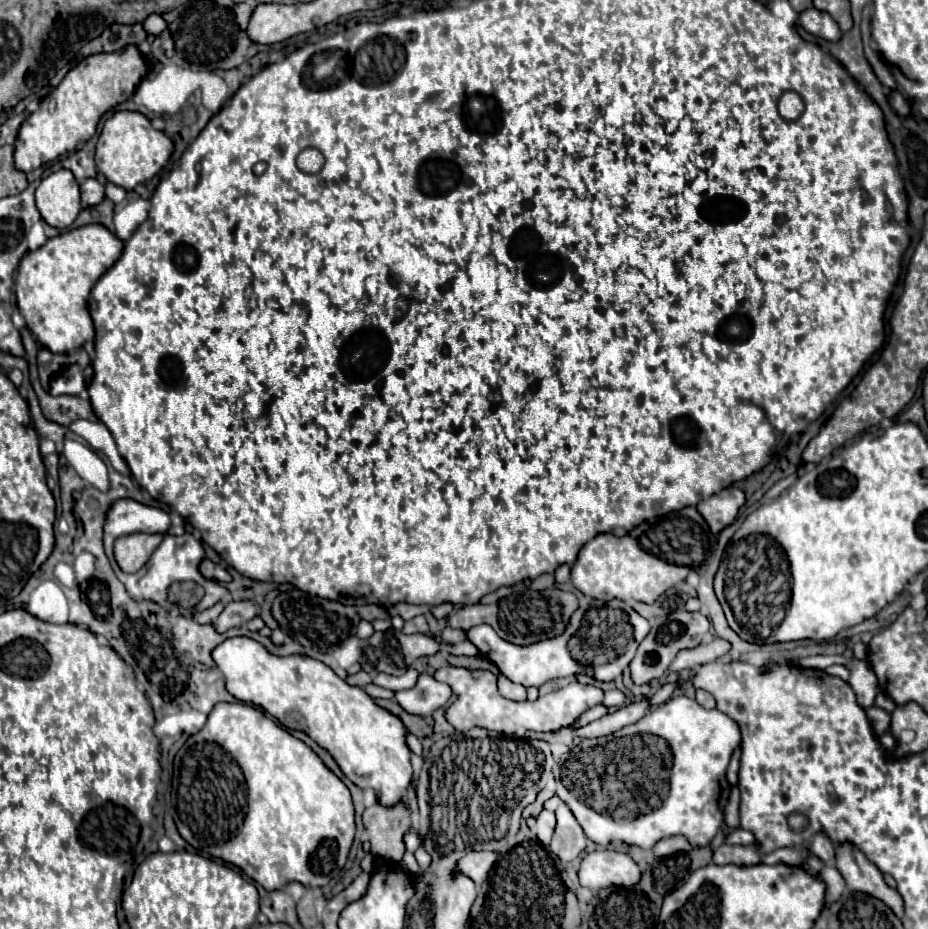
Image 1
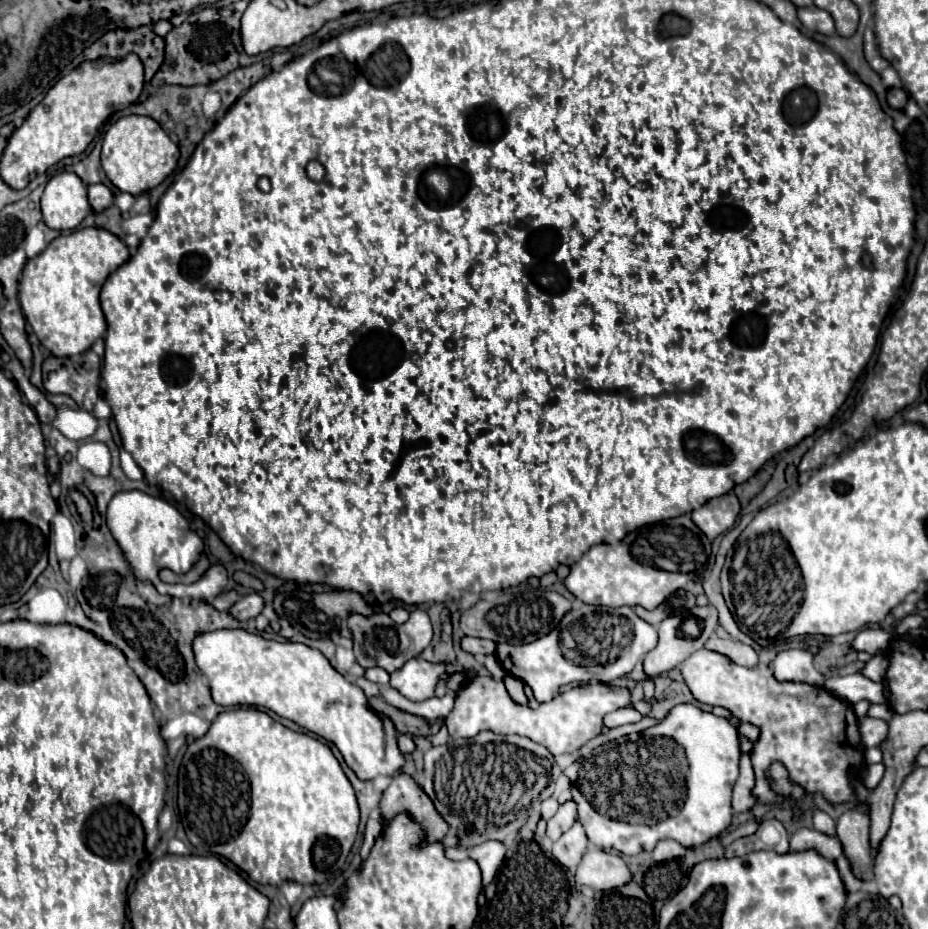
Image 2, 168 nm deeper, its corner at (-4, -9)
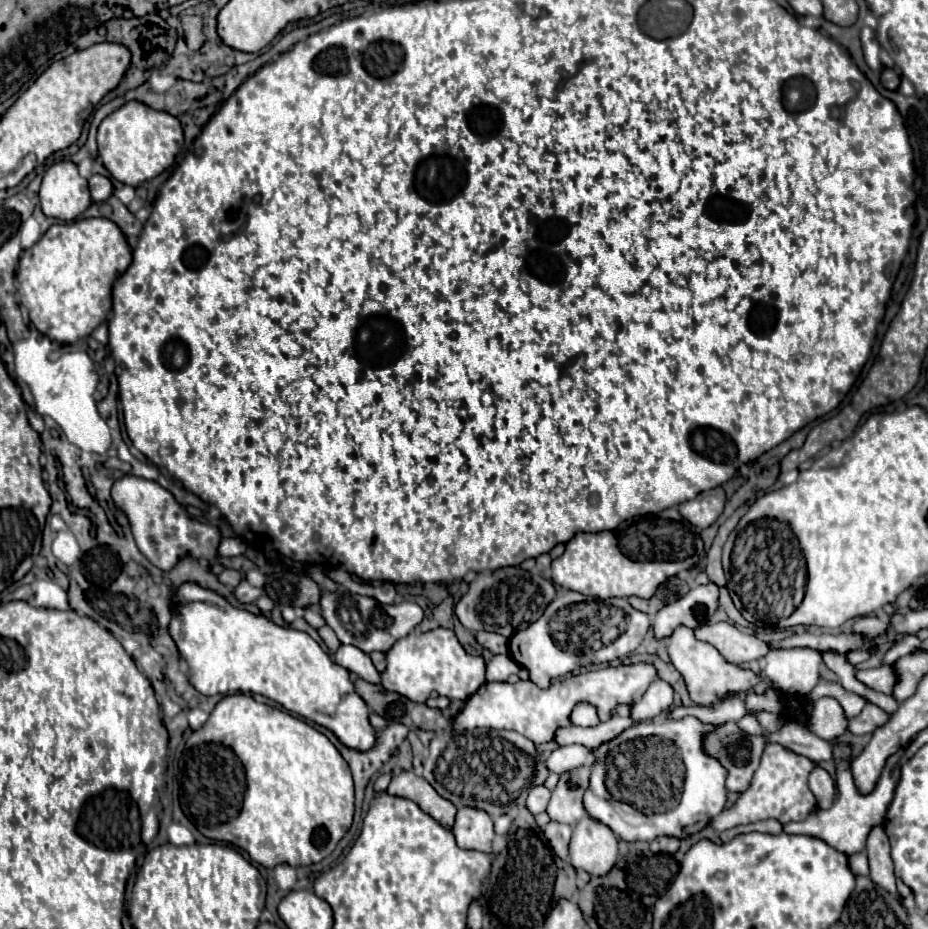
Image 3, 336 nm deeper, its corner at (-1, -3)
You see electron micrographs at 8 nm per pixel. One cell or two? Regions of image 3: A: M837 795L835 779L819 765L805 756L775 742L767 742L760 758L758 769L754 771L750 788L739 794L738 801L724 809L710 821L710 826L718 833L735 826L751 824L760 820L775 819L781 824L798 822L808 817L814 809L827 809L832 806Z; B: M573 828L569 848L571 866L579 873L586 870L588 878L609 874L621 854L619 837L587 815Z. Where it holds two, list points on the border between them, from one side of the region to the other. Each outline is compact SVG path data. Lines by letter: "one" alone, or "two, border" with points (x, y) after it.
A: two, border (814, 765), (808, 776), (808, 787), (814, 796), (816, 807)
B: one

